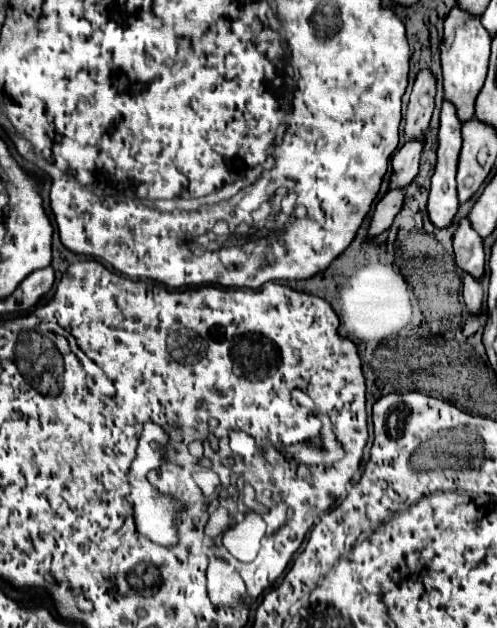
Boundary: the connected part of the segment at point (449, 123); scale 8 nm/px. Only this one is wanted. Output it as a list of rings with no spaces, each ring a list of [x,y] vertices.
[[[443,102],[441,108],[441,126],[439,126],[439,148],[437,148],[437,164],[435,172],[431,176],[431,188],[429,188],[429,202],[427,202],[427,212],[429,220],[435,228],[447,228],[459,208],[457,200],[457,184],[455,184],[455,172],[457,172],[457,158],[461,150],[461,122],[457,120],[455,108],[451,102]]]

